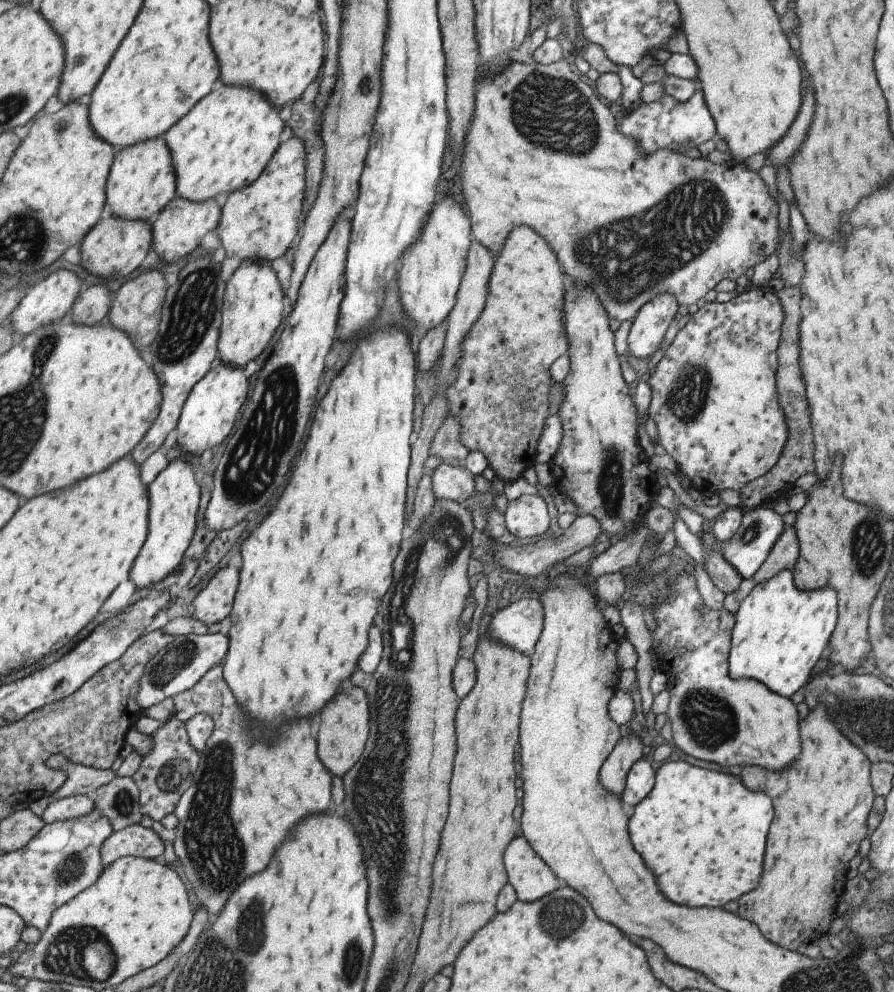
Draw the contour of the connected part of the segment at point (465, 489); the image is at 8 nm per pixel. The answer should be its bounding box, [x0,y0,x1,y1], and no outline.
[432,462,475,503]

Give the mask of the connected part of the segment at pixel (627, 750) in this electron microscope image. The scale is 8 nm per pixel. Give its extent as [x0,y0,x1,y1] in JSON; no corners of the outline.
[599,735,642,800]

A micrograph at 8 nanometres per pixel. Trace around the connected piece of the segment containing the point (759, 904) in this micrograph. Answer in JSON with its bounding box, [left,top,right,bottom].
[737,703,874,951]

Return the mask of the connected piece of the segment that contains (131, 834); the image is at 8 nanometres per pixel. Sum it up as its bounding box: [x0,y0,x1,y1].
[102,824,165,867]

